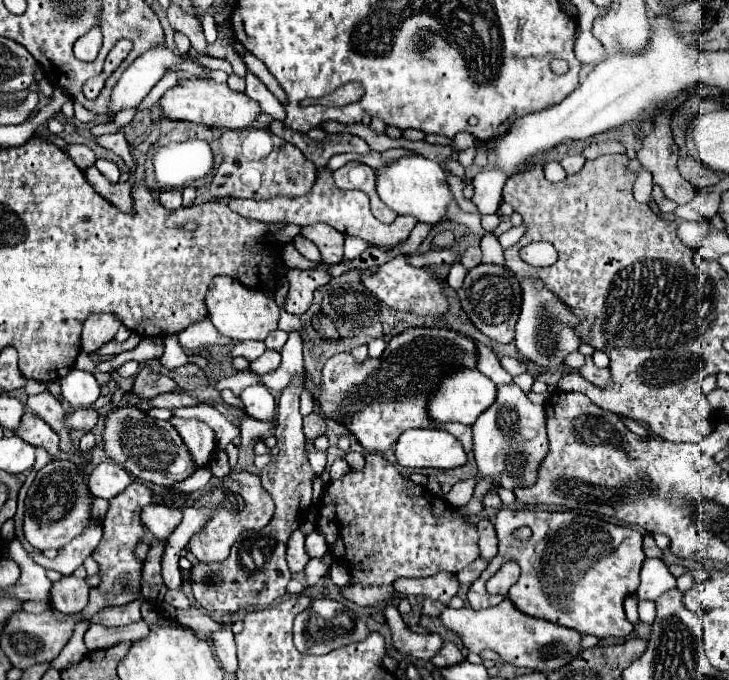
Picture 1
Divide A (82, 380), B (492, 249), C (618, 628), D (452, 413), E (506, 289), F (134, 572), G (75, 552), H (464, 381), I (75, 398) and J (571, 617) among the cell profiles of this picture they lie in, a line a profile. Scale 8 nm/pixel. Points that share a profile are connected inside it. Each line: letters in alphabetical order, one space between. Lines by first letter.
A I
B
C J
D H
E
F
G

